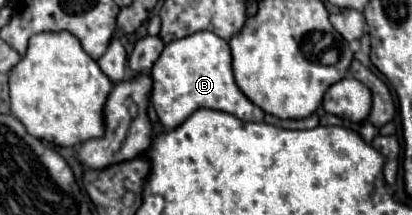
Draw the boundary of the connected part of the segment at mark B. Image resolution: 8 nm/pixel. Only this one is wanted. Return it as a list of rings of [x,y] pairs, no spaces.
[[[200,31],[176,41],[170,41],[154,63],[152,71],[152,93],[150,101],[160,123],[166,129],[176,129],[184,123],[196,109],[208,107],[218,109],[230,115],[236,115],[242,121],[262,121],[264,113],[238,89],[232,75],[232,55],[224,39],[210,31]]]

